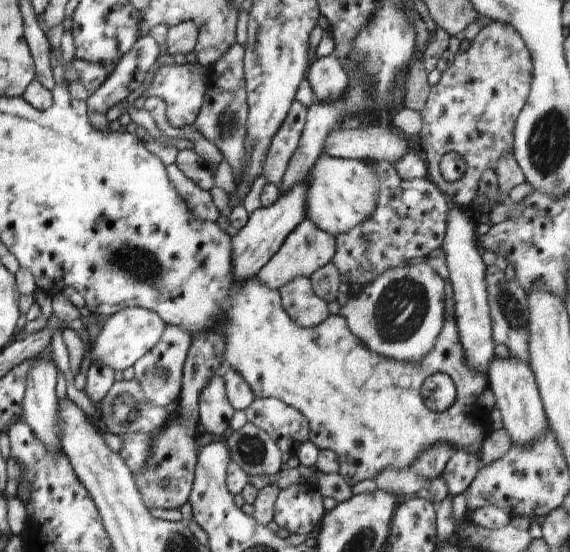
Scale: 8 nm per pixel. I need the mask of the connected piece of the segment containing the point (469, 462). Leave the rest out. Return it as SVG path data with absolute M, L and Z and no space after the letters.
M455 449L440 475L447 483L448 495L455 497L464 493L478 474L480 466L480 453L470 454L465 450Z

